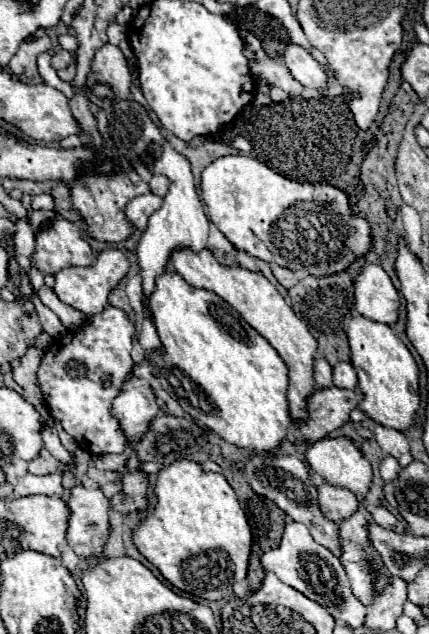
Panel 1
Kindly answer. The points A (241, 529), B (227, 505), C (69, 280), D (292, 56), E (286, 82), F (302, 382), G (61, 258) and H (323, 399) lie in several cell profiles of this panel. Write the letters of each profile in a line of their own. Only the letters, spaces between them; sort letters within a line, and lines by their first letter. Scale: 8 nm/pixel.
A B
C
D
E
F
G
H

